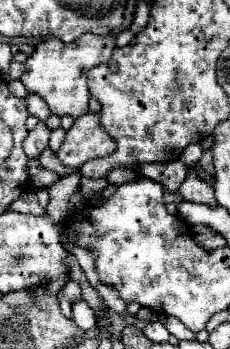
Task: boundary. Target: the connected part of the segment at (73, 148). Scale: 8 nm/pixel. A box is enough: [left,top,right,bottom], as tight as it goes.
[55,113,115,169]

